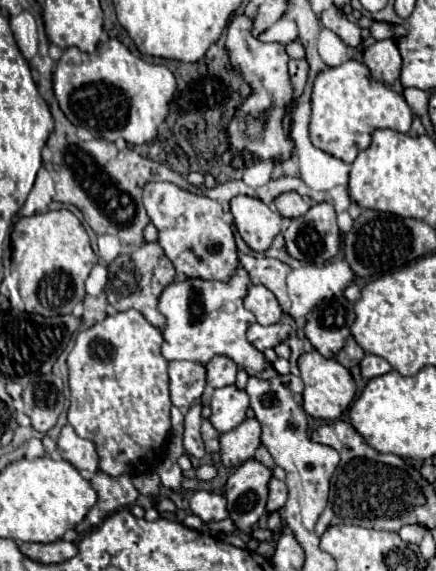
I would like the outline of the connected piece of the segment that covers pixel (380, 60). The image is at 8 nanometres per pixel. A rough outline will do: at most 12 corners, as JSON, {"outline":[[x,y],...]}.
{"outline":[[384,39],[364,51],[364,65],[384,85],[400,77],[396,41]]}

